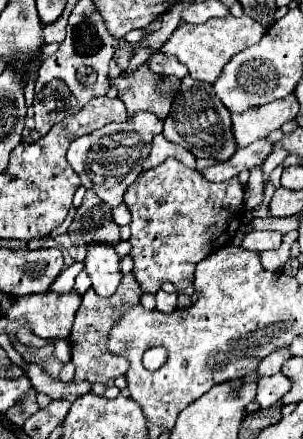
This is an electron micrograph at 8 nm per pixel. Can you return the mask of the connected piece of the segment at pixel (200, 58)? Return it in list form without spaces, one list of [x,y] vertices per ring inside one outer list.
[[[242,16],[242,18],[212,18],[210,22],[204,24],[180,24],[174,34],[168,38],[168,42],[160,48],[162,54],[166,56],[176,56],[178,62],[182,62],[188,70],[190,76],[194,80],[202,80],[212,84],[218,74],[222,72],[222,66],[238,52],[244,50],[246,46],[256,44],[262,34],[266,32],[266,28],[262,28],[262,24],[258,24],[256,20]]]

